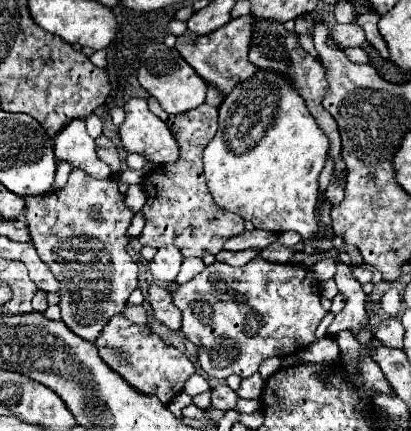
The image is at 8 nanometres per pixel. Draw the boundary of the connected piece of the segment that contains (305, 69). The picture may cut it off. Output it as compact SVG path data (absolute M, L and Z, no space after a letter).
M256 17L256 23L252 25L252 41L250 41L250 51L248 51L248 59L254 61L256 67L264 67L264 69L276 69L276 71L284 71L288 75L292 75L292 81L296 81L296 87L300 89L300 95L308 101L308 109L312 111L312 115L316 117L316 123L324 129L326 137L330 139L330 155L336 161L336 171L334 175L338 175L340 171L344 171L344 161L340 157L340 133L338 133L338 125L334 121L334 117L324 109L322 99L326 95L328 89L328 81L326 81L326 71L320 65L320 61L316 61L298 41L298 33L290 33L284 23L274 21L274 19L266 19L266 17Z

